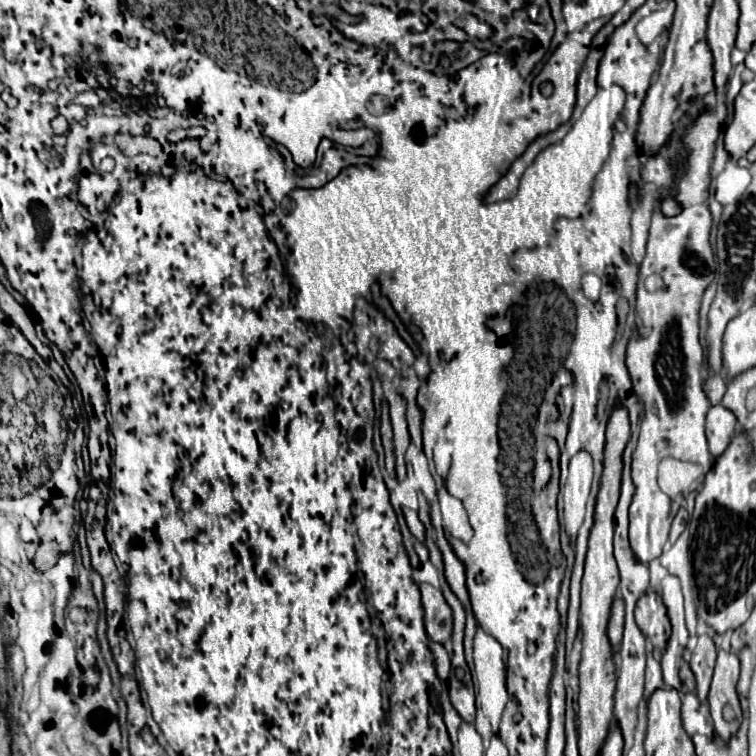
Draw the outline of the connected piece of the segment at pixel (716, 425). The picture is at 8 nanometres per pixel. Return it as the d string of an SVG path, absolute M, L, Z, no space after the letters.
M713 405L707 413L707 443L709 443L709 451L713 453L713 457L719 457L727 445L729 439L735 433L735 425L737 419L735 415L725 409L723 405Z

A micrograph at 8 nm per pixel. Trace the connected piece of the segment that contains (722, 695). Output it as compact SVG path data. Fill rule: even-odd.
M717 651L717 663L707 695L707 703L711 709L711 719L715 731L727 741L741 725L741 705L737 697L737 681L739 681L739 659L731 651ZM731 705L735 711L733 721L725 721L723 707Z

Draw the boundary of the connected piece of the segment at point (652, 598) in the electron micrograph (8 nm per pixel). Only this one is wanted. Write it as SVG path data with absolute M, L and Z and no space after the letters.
M647 591L647 595L643 595L635 607L635 619L641 631L653 639L653 645L663 651L669 637L669 621L659 595Z

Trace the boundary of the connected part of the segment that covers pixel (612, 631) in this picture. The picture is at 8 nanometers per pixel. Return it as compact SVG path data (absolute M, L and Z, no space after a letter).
M615 599L613 611L611 611L611 621L609 621L609 639L611 639L613 649L619 647L621 633L623 633L623 605L619 599Z

